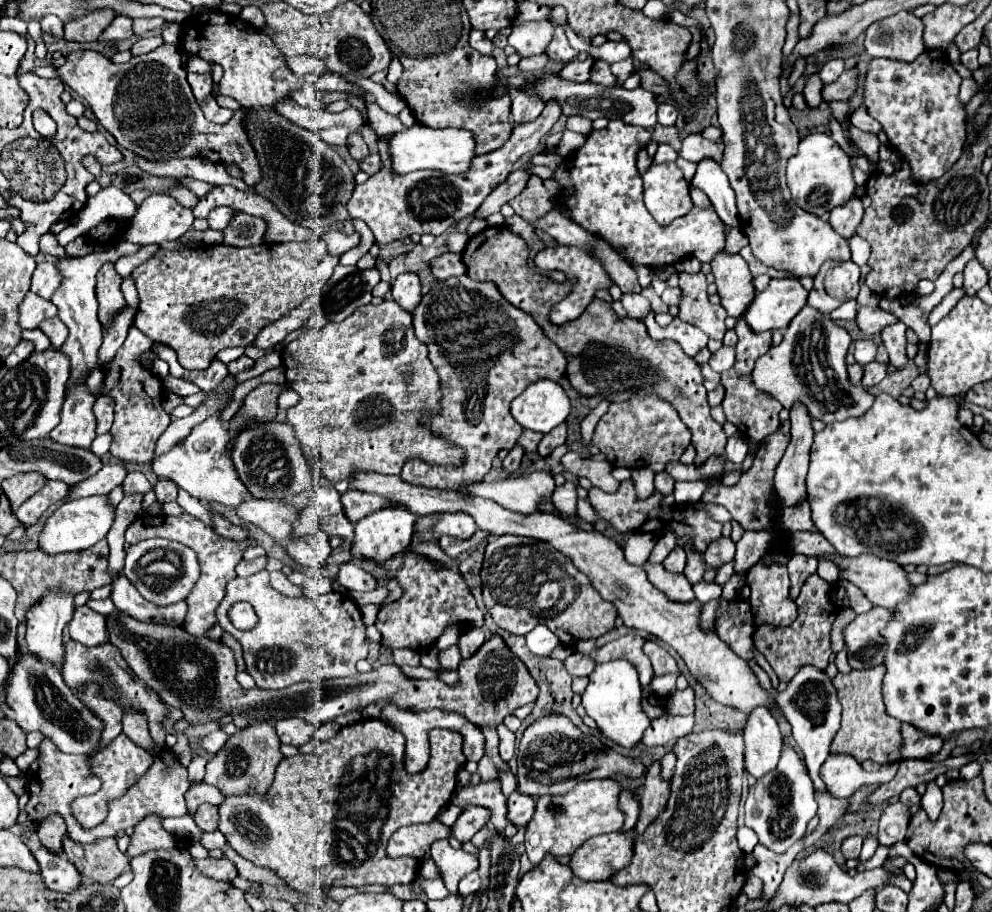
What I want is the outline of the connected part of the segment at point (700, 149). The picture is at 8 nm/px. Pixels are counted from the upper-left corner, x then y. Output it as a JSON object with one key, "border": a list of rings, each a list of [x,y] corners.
{"border":[[[688,134],[682,140],[682,150],[680,156],[690,160],[690,162],[700,162],[702,158],[714,158],[716,162],[722,160],[722,152],[724,152],[724,144],[720,142],[712,142],[702,138],[700,134]]]}

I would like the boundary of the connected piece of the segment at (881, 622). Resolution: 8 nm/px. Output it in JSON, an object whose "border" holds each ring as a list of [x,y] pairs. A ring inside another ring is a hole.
{"border":[[[872,608],[860,614],[844,628],[844,640],[848,646],[848,662],[852,668],[872,668],[884,660],[882,628],[892,620],[892,610]]]}

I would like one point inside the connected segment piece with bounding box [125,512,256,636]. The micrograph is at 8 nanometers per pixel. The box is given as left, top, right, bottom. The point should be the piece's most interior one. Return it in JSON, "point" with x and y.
{"point":[218,557]}

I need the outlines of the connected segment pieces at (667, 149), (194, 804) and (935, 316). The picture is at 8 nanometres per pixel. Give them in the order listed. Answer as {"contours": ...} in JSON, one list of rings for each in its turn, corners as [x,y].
{"contours":[[[[658,144],[658,150],[656,150],[656,156],[654,156],[654,164],[668,164],[668,162],[674,162],[678,158],[676,150],[668,144]]],[[[206,782],[200,784],[192,784],[186,792],[186,802],[188,802],[188,814],[194,814],[196,808],[204,802],[208,804],[220,804],[224,800],[224,794],[220,794],[220,790],[216,786],[210,786]]],[[[954,288],[954,290],[952,290],[952,292],[950,292],[950,294],[948,294],[948,296],[946,296],[938,306],[936,306],[930,314],[928,314],[928,324],[934,326],[934,324],[944,316],[944,314],[950,312],[950,308],[952,308],[952,306],[962,298],[962,296],[964,296],[962,288]]]]}

